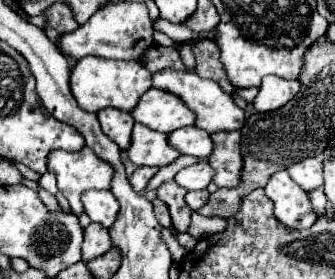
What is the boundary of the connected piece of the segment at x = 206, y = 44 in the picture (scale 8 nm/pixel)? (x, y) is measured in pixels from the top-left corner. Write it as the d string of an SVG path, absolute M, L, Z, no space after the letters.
M208 38L192 40L192 52L196 56L196 74L198 76L204 76L204 78L218 82L220 88L226 92L234 90L226 78L222 62L218 58L218 46L214 46L212 40L208 40Z

